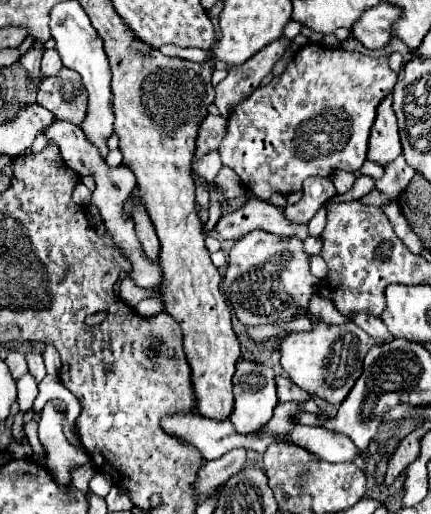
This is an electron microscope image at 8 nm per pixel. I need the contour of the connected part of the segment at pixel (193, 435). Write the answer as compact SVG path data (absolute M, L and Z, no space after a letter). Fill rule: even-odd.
M172 415L166 417L162 421L164 431L178 435L180 439L188 439L192 445L196 445L196 449L202 453L204 459L218 459L224 453L228 453L234 447L246 447L246 449L254 449L258 453L264 453L266 447L276 441L276 439L268 439L268 435L240 435L236 433L236 429L228 423L228 419L224 421L216 421L216 419L208 419L202 415Z

